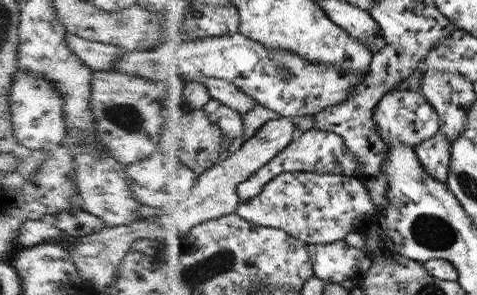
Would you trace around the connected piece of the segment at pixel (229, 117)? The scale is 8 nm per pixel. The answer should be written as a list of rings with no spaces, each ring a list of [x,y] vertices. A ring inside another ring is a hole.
[[[212,98],[212,101],[205,107],[208,115],[214,119],[214,123],[218,123],[224,129],[224,135],[228,139],[235,141],[235,146],[232,149],[240,151],[247,143],[246,139],[246,120],[244,115],[236,109],[228,107],[219,99]]]

